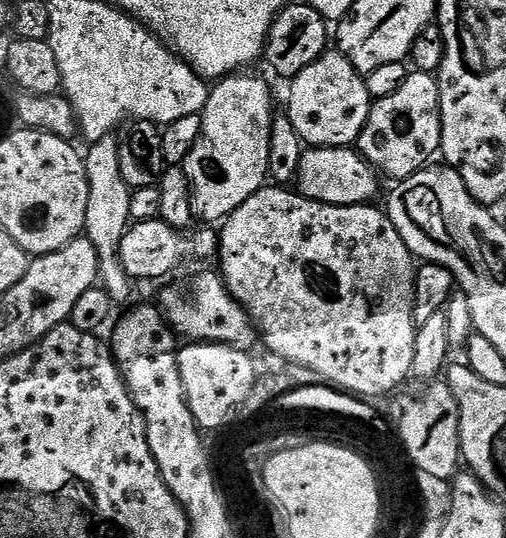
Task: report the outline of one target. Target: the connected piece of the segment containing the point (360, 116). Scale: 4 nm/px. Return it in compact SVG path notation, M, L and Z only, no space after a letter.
M328 50L286 85L287 121L303 141L313 148L346 148L358 141L371 113L372 99L367 81L338 50Z

